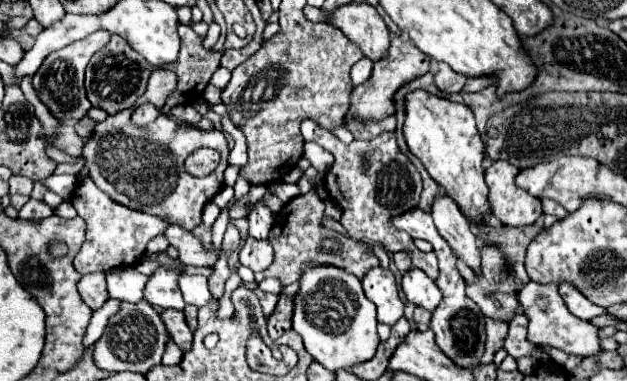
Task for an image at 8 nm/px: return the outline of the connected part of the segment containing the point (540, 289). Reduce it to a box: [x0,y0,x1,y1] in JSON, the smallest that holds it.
[518,281,602,357]

